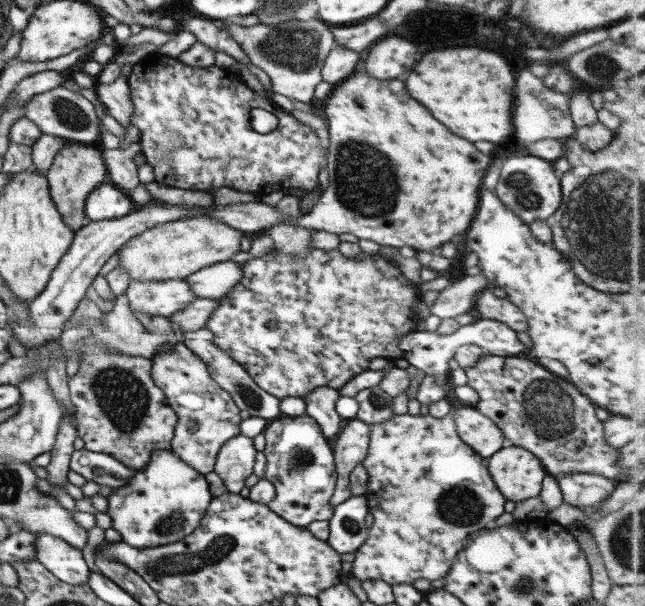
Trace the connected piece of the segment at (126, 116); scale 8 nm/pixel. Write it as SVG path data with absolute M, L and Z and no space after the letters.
M119 77L110 84L97 83L95 92L106 113L113 116L126 129L134 113L131 90L126 77Z

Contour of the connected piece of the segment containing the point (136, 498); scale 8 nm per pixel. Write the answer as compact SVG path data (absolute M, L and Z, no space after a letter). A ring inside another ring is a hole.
M172 450L152 451L148 464L143 469L133 471L131 479L128 479L124 486L115 488L110 495L105 497L108 500L106 514L113 521L112 528L120 534L125 544L132 545L138 550L174 544L192 534L196 527L200 526L210 501L213 499L204 475L192 468L192 465L185 463Z

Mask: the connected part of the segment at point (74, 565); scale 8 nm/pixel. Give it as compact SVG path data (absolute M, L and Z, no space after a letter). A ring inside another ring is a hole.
M32 533L36 538L37 561L62 582L82 585L88 582L90 570L82 551L68 542L46 533Z

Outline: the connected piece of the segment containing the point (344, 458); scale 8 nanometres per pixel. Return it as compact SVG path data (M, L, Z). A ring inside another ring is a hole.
M354 419L337 434L333 457L337 470L337 485L331 496L330 505L338 507L345 500L352 497L349 489L349 476L367 455L369 449L370 425Z

